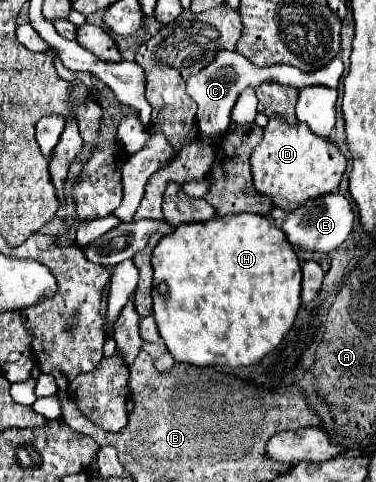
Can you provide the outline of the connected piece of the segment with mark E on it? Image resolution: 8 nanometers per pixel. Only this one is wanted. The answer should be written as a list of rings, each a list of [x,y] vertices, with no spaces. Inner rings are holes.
[[[332,192],[322,198],[308,200],[304,206],[300,206],[298,210],[294,210],[288,216],[286,216],[286,212],[274,208],[272,218],[282,220],[282,230],[292,244],[300,244],[304,250],[310,250],[310,252],[324,252],[326,254],[326,252],[336,250],[352,232],[354,212],[352,212],[350,202],[340,192]]]

